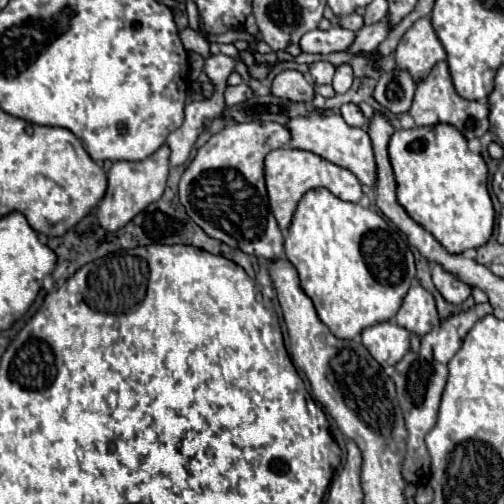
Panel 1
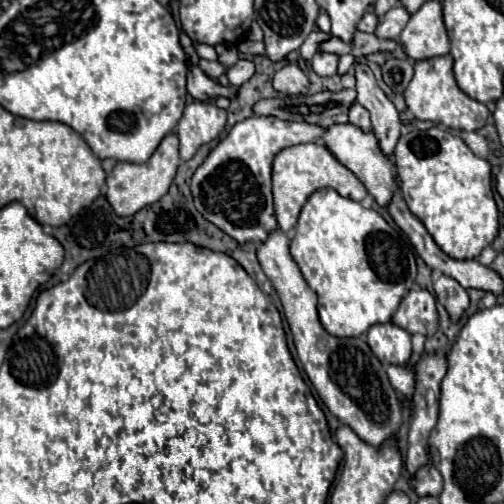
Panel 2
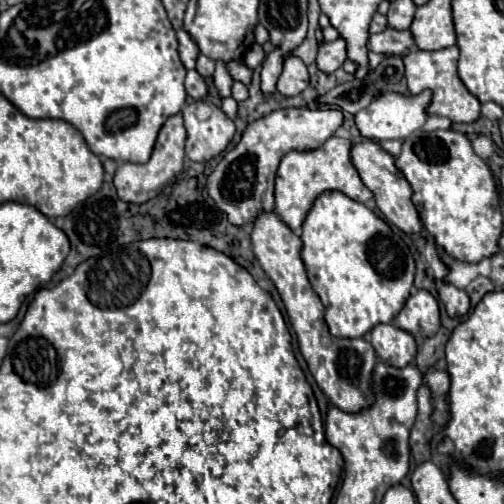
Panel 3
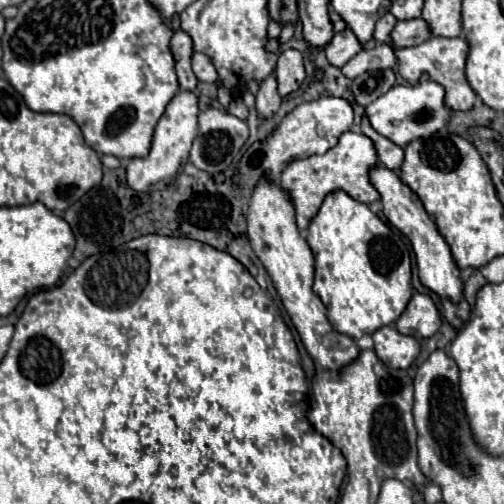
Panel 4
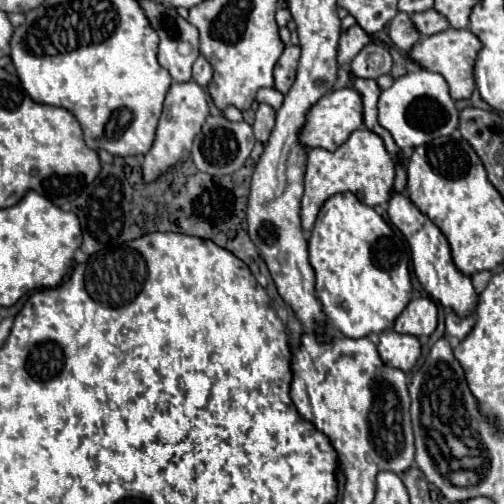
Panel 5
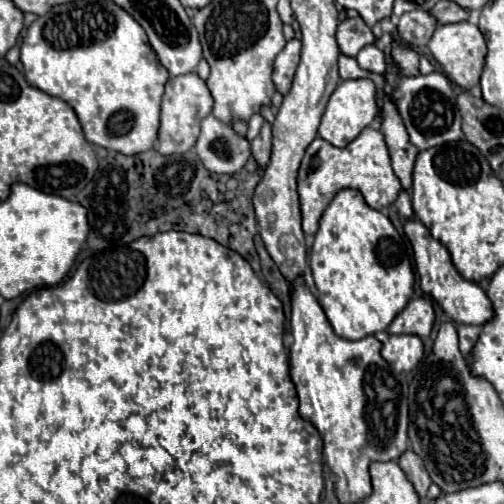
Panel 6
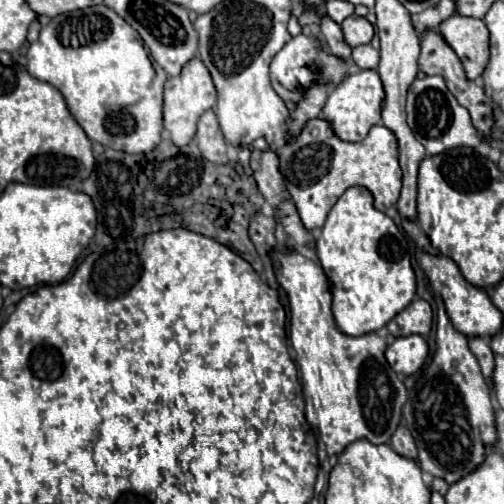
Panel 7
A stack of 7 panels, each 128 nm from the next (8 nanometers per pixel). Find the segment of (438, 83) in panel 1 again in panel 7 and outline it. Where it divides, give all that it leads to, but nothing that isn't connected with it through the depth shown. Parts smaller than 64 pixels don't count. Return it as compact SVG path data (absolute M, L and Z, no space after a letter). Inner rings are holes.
M454 14L440 24L440 32L444 32L444 40L448 40L452 50L460 56L466 76L470 80L478 78L490 58L488 28L484 20Z

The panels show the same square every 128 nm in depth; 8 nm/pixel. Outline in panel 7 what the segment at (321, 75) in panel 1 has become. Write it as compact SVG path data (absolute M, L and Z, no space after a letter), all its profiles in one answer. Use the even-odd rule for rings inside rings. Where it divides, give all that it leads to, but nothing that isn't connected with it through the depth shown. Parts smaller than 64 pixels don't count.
M348 16L342 22L342 30L344 30L344 40L348 42L348 46L360 46L360 44L368 44L374 36L374 26L362 18L362 16Z

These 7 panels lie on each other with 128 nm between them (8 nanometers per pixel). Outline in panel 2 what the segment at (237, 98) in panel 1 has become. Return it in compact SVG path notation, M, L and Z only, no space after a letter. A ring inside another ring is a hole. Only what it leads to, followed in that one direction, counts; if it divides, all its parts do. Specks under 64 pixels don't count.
M190 66L188 68L188 94L194 100L212 100L218 96L226 96L226 98L234 98L236 96L236 86L222 86L214 80L210 80L198 66Z

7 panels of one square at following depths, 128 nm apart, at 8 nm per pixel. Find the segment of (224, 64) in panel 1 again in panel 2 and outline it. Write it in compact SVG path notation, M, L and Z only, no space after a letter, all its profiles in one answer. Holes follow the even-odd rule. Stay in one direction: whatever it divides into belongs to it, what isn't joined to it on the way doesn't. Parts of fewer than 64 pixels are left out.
M200 60L198 66L206 72L206 76L220 76L220 74L224 74L224 70L226 70L220 62L210 62L210 60Z

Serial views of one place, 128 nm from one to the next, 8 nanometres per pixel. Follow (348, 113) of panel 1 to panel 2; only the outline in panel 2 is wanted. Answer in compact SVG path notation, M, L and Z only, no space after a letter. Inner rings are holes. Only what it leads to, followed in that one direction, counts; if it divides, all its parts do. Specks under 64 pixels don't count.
M354 104L352 108L350 108L350 122L354 124L354 126L358 126L360 130L364 130L364 132L372 132L372 122L370 122L370 114L368 114L368 110L364 108L364 106L360 106L360 104Z

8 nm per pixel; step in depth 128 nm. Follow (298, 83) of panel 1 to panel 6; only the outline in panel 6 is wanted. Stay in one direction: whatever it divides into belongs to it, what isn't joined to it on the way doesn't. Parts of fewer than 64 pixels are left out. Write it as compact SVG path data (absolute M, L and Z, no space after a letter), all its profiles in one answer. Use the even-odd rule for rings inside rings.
M294 38L290 40L284 50L276 56L274 60L274 74L272 74L272 80L274 80L274 86L276 90L286 96L290 86L292 86L292 76L296 72L296 66L300 62L300 40Z

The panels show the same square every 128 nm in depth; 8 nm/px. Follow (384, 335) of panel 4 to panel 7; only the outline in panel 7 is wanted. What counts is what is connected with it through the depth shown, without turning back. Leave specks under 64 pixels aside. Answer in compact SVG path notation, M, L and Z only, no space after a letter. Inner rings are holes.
M402 336L396 338L388 350L386 360L392 366L394 372L410 376L426 362L428 356L428 344L422 336Z

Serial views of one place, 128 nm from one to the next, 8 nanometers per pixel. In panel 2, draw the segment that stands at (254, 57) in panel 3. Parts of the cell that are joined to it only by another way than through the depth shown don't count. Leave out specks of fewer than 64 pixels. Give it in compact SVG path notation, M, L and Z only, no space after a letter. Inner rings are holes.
M238 60L232 68L228 68L228 80L232 86L242 86L246 80L254 76L254 62L252 60Z

